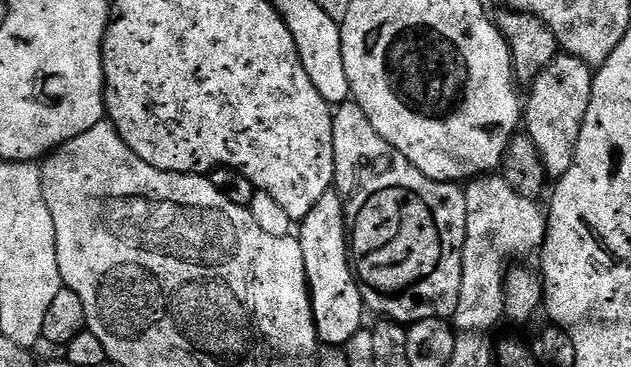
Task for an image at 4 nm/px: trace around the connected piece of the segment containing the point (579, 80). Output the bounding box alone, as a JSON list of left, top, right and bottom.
[525,54,593,178]

